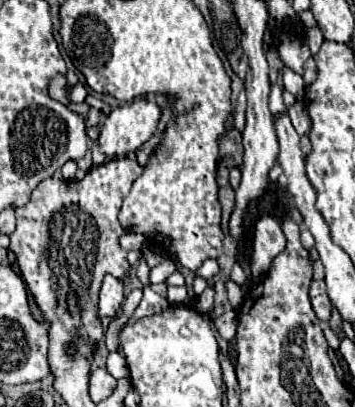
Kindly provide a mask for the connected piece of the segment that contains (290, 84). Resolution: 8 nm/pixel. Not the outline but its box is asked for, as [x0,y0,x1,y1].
[283,64,305,96]

